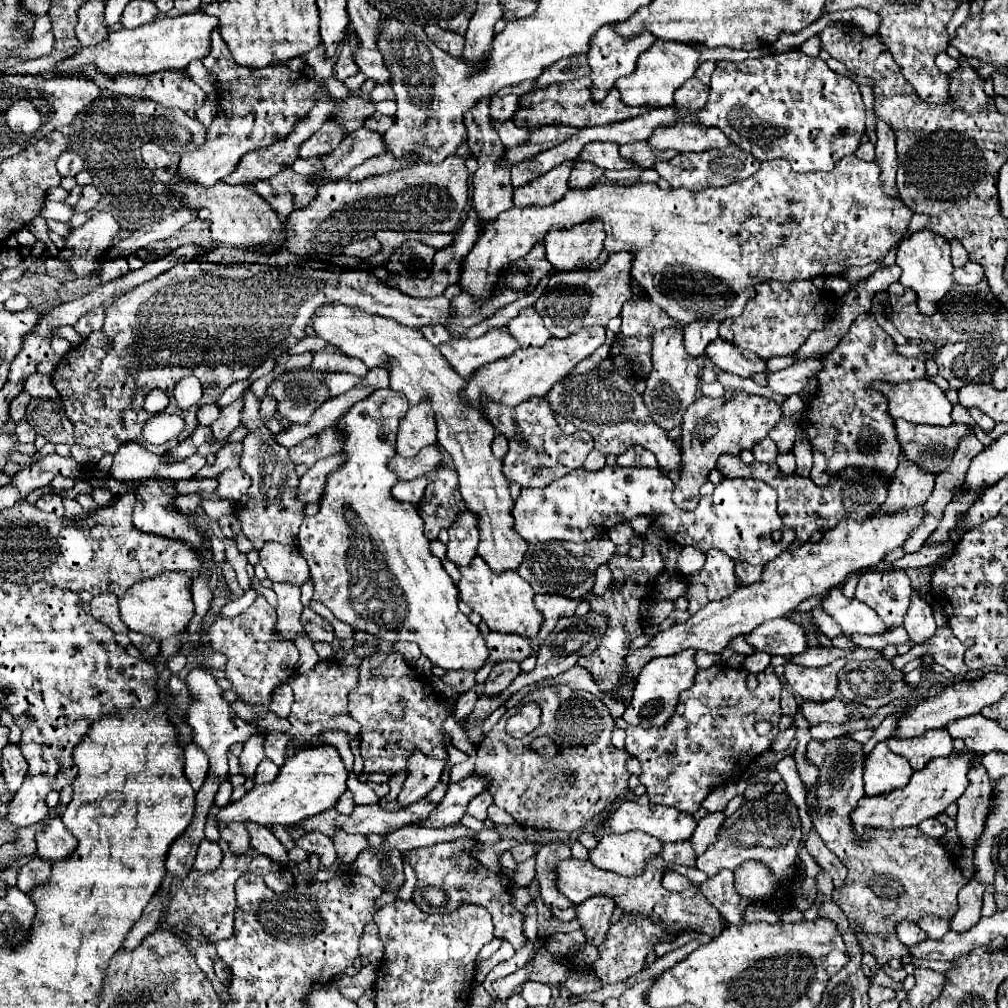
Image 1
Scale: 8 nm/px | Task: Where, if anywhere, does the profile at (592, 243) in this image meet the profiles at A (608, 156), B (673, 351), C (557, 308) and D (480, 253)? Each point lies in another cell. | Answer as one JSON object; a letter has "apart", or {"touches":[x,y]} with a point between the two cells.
{"A":"apart","B":"apart","C":{"touches":[570,270]},"D":{"touches":[579,224]}}

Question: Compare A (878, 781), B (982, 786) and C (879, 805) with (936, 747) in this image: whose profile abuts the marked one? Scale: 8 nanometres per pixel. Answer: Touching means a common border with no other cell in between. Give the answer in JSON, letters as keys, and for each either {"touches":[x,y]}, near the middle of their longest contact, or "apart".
{"A":{"touches":[899,754]},"B":"apart","C":{"touches":[933,758]}}

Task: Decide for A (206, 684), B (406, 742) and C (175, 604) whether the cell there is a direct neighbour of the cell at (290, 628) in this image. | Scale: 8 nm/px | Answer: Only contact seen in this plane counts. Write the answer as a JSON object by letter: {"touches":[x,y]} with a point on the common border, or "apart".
{"A":"apart","B":"apart","C":"apart"}

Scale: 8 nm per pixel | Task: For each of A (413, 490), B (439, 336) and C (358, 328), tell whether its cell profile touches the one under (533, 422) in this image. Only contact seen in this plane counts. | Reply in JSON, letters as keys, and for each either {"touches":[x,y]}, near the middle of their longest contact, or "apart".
{"A":"apart","B":"apart","C":{"touches":[503,472]}}

